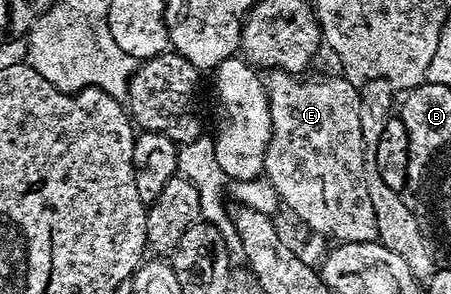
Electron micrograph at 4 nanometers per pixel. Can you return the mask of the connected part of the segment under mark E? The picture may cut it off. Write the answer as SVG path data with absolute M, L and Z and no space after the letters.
M271 70L265 75L264 85L266 96L270 105L270 115L272 116L272 132L266 145L266 155L262 161L264 167L265 181L272 184L278 193L278 201L283 207L286 206L307 226L310 230L315 230L318 234L323 234L326 238L335 238L335 243L344 242L372 242L378 237L376 228L376 212L372 212L372 202L368 200L368 188L364 184L364 172L366 171L365 156L363 154L363 142L360 126L360 102L359 87L352 85L349 80L341 76L335 78L306 78L288 74L284 70Z

